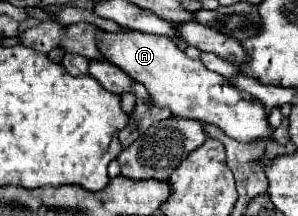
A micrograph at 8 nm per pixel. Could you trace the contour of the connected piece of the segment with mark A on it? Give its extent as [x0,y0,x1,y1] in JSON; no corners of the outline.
[96,28,272,142]

